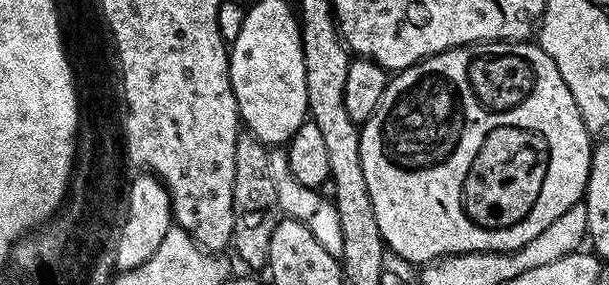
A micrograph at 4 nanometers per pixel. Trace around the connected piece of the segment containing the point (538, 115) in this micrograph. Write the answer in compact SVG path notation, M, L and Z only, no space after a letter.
M529 39L476 41L473 45L460 45L425 57L417 65L400 70L388 78L383 99L379 99L375 111L360 126L360 130L363 176L367 178L367 191L371 195L375 223L379 223L379 231L388 252L398 253L405 261L432 263L458 253L511 253L514 249L521 249L531 243L539 231L551 227L551 223L555 223L563 211L578 204L584 198L589 182L589 168L593 158L591 134L585 128L579 107L551 56Z

